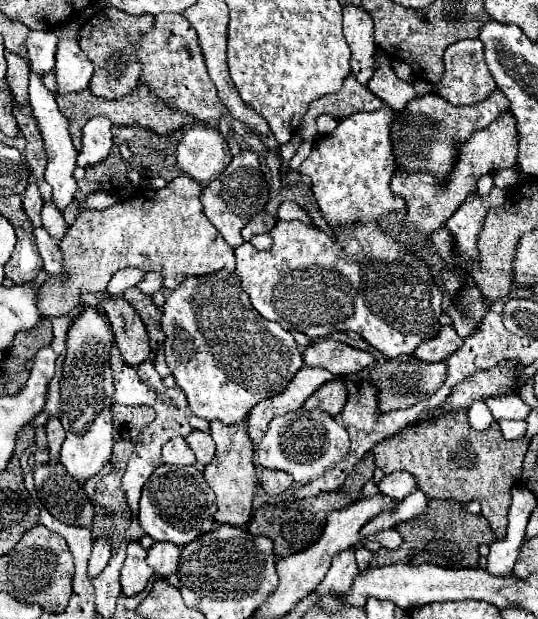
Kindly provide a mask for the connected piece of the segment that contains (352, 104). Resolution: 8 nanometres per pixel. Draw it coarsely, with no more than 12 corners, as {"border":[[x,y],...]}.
{"border":[[354,75],[338,93],[310,103],[302,119],[304,141],[318,135],[318,115],[344,119],[358,111],[376,111],[382,101]]}

